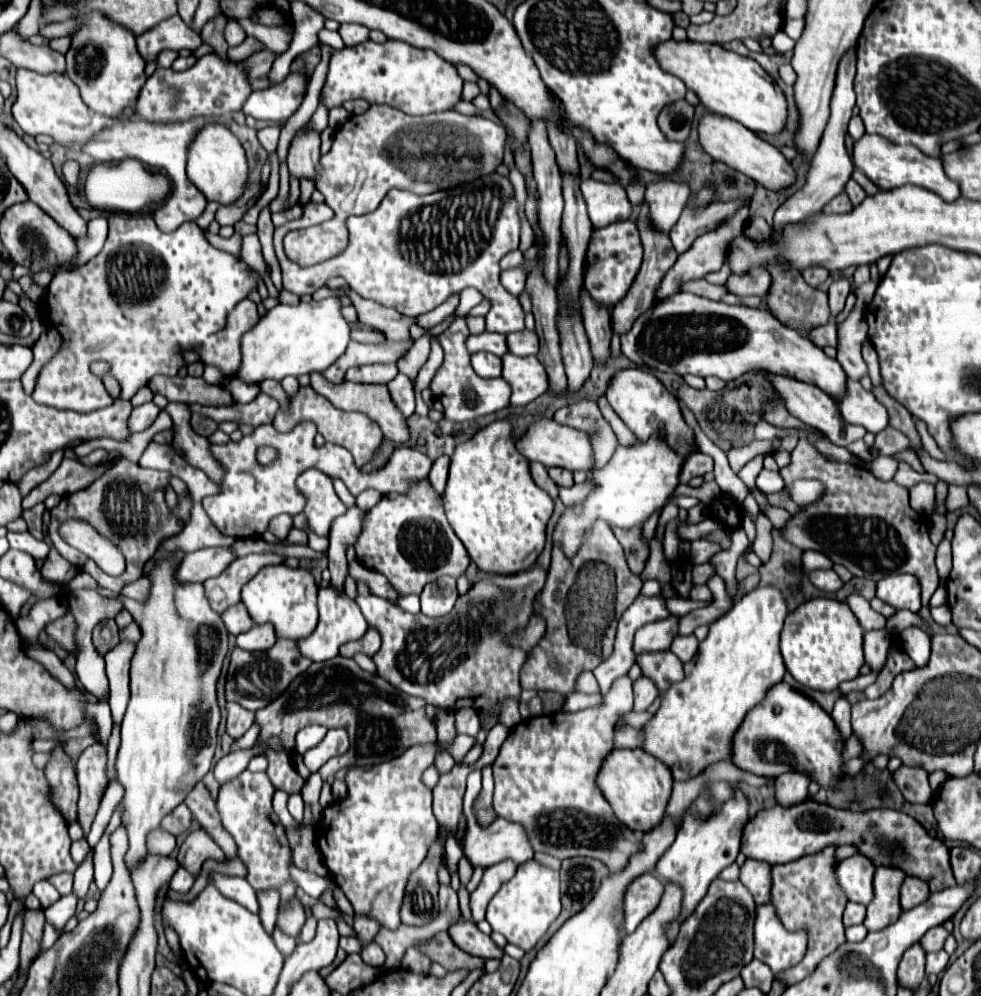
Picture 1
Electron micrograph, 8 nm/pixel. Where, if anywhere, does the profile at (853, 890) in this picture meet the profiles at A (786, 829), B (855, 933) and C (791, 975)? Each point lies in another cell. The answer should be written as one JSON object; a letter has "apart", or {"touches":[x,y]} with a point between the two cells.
{"A":{"touches":[868,858]},"B":"apart","C":{"touches":[839,883]}}

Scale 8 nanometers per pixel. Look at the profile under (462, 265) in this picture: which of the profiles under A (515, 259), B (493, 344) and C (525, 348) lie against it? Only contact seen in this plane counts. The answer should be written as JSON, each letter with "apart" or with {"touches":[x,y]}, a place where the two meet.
{"A":{"touches":[504,255]},"B":{"touches":[496,332]},"C":{"touches":[515,331]}}

